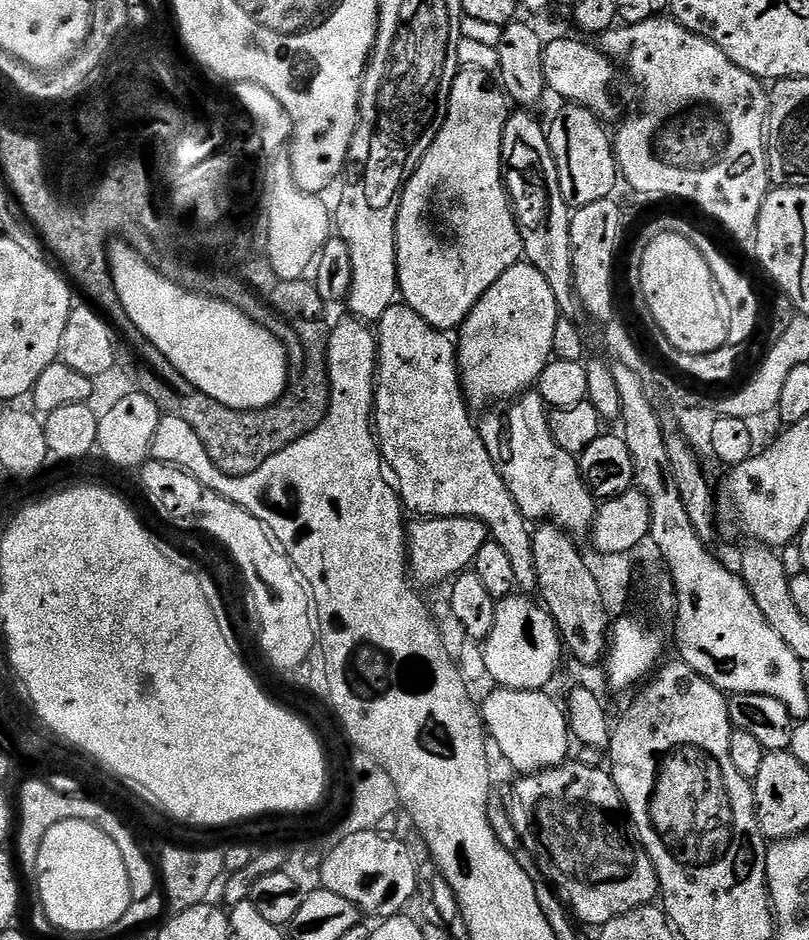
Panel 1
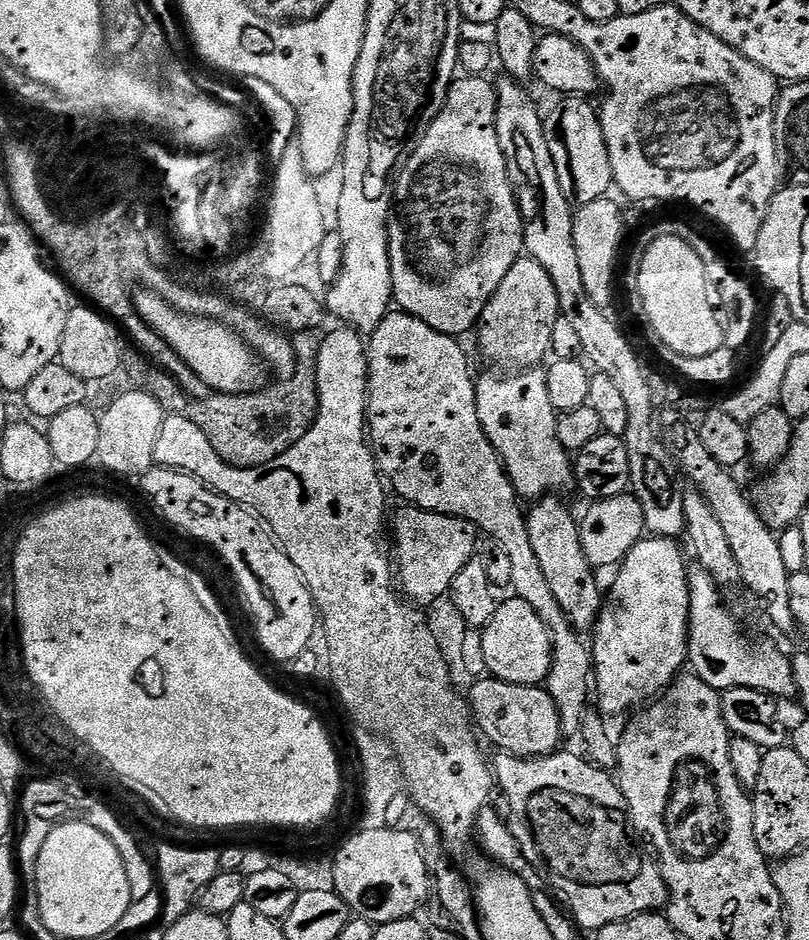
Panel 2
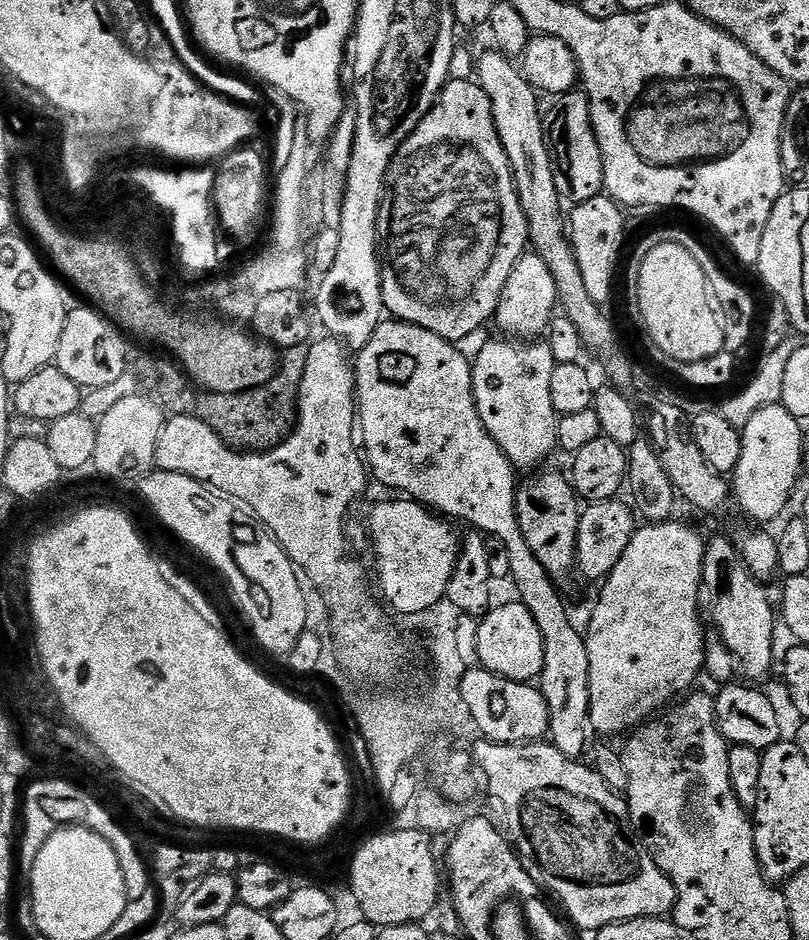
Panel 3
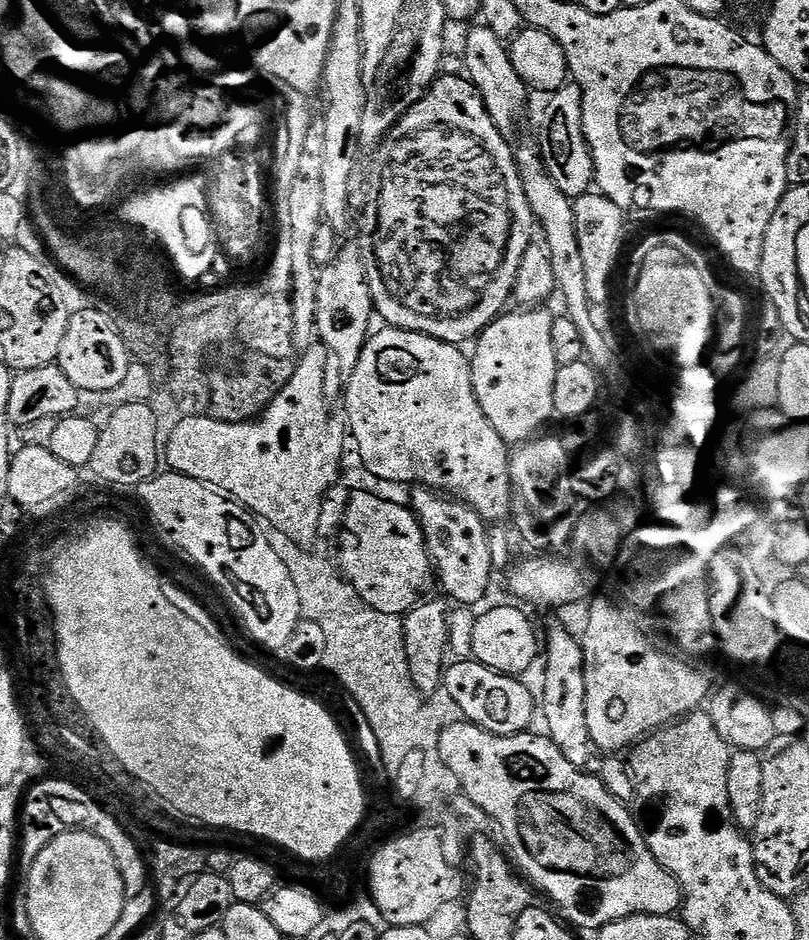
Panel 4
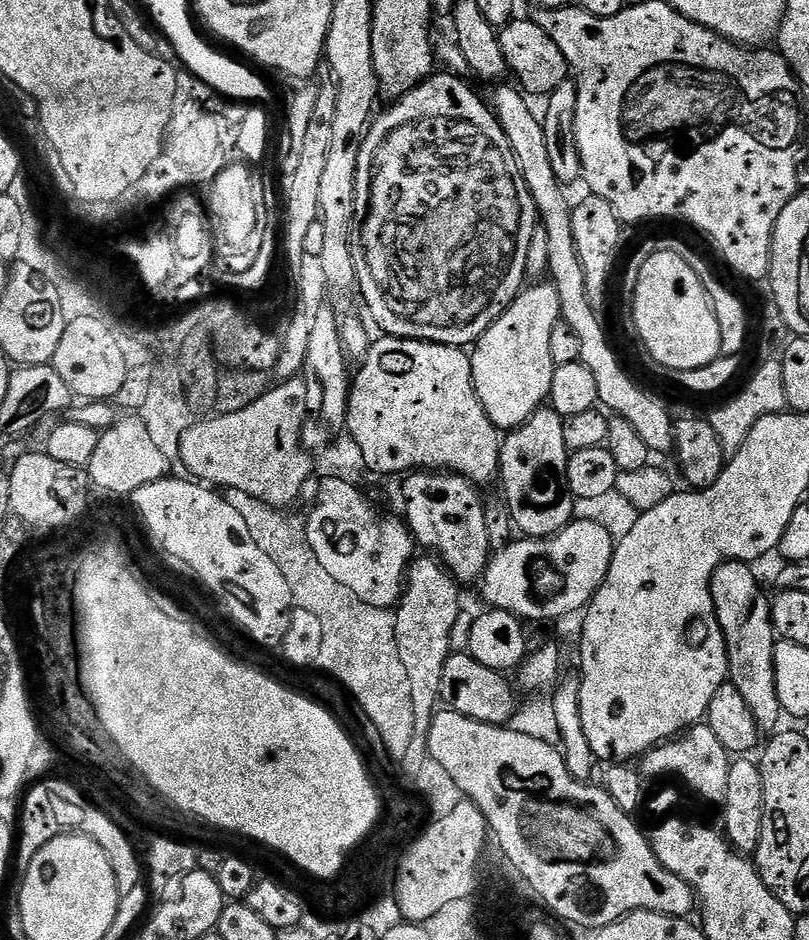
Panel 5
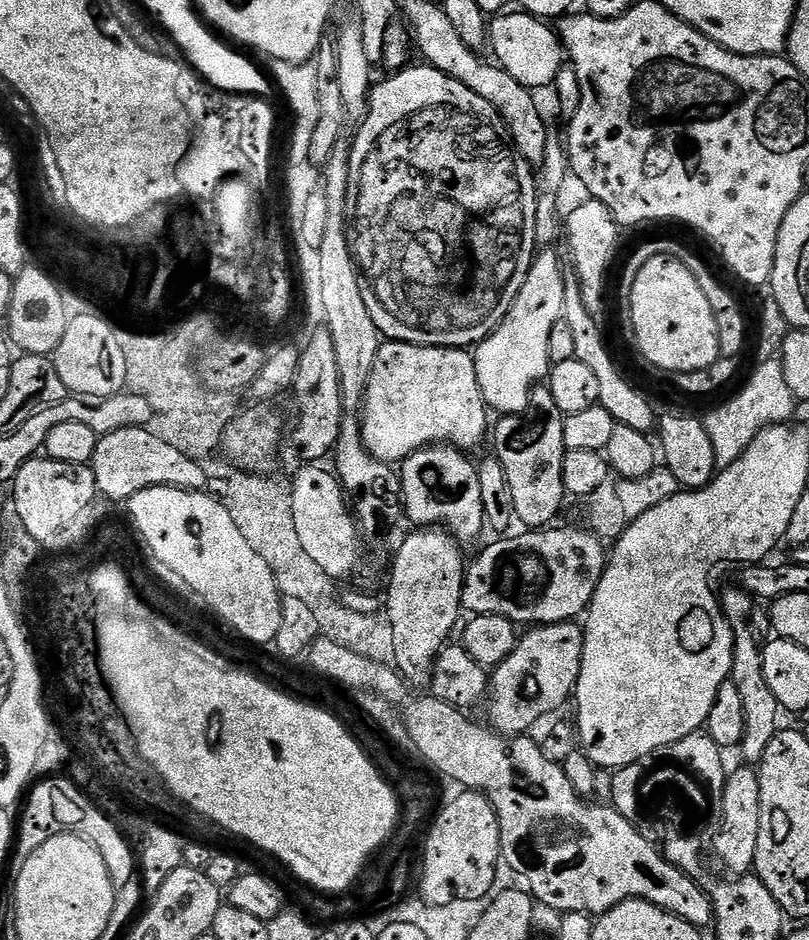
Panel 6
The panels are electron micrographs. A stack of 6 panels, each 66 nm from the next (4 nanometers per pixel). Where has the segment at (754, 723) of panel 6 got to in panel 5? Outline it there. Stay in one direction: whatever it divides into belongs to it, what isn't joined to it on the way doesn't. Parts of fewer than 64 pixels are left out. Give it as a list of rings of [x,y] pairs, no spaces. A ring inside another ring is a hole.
[[[725,560],[714,570],[710,578],[710,591],[714,610],[718,618],[718,626],[726,638],[728,651],[728,680],[742,694],[746,706],[750,706],[750,714],[754,714],[754,722],[761,733],[772,734],[777,731],[776,723],[782,720],[780,703],[778,702],[778,686],[774,682],[774,650],[776,649],[777,634],[770,619],[770,600],[760,589],[756,576],[752,573],[753,565],[742,560]]]

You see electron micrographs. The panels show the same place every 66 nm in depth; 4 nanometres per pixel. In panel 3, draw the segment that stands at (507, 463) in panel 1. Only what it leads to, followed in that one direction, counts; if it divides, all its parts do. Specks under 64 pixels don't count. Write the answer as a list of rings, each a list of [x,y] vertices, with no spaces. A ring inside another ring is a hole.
[[[500,339],[504,340],[490,341],[477,354],[476,360],[474,356],[471,361],[472,393],[482,426],[490,438],[498,442],[502,454],[506,454],[513,468],[528,474],[539,469],[543,465],[540,463],[558,448],[558,414],[554,402],[550,402],[550,378],[554,378],[557,362],[546,342]]]

